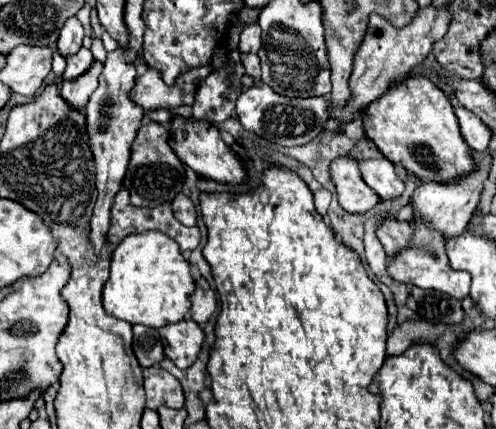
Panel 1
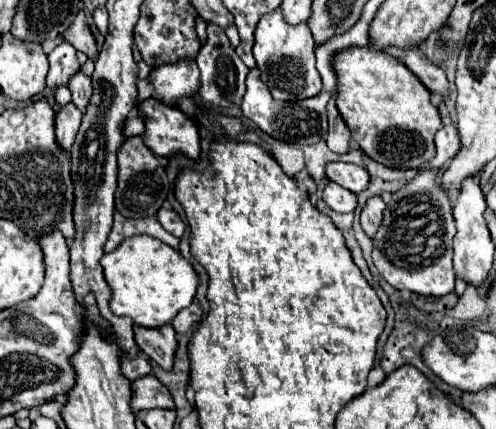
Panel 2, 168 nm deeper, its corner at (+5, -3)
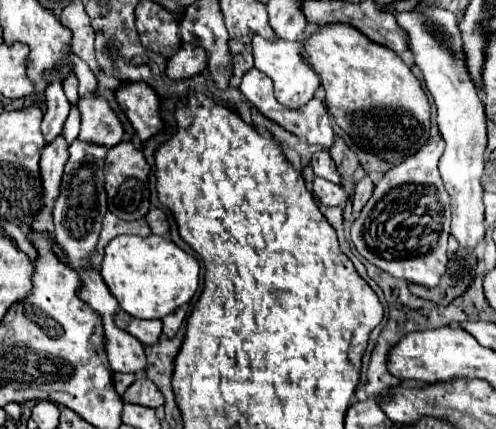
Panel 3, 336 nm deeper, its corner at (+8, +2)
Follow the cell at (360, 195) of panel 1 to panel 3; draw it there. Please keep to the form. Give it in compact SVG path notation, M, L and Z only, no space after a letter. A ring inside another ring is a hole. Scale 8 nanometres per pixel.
M314 178L314 186L312 186L314 196L326 204L326 206L344 206L346 204L346 194L338 184L332 184L324 178Z

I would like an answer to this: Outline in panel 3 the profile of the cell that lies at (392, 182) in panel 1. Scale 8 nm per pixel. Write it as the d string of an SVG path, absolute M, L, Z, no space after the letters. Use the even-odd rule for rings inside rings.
M320 150L320 152L316 152L314 156L312 156L312 170L314 170L314 174L316 176L320 176L320 178L326 178L326 180L330 180L330 182L340 182L340 174L336 172L336 164L332 162L332 158L330 158L330 154L326 152L326 150Z

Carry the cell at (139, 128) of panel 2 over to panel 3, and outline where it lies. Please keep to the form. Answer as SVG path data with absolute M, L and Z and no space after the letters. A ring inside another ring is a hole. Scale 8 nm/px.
M100 94L80 98L78 108L82 116L78 138L84 138L84 142L100 142L100 146L108 148L122 142L122 122Z

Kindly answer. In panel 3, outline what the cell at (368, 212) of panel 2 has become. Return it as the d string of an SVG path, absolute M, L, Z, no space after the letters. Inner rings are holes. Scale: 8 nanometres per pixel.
M364 176L362 180L356 182L354 188L354 198L352 198L352 206L354 206L354 214L358 214L358 210L368 202L368 198L372 196L374 190L374 182L370 180L370 176Z

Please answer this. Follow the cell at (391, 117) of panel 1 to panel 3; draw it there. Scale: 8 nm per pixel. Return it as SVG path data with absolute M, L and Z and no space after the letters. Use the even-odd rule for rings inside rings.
M322 24L318 26L306 40L302 48L302 58L308 66L320 76L322 88L326 90L324 104L328 112L334 116L336 124L352 136L354 144L370 154L376 154L384 160L402 160L412 156L428 142L430 132L430 104L426 92L422 90L420 80L412 74L412 70L396 56L392 50L364 38L354 26L348 24Z

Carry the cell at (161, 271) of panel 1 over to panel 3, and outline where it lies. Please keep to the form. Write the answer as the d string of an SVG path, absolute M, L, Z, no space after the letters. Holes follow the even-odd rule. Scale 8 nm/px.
M116 236L106 246L100 274L124 312L134 318L160 320L194 298L200 282L200 264L164 236Z

